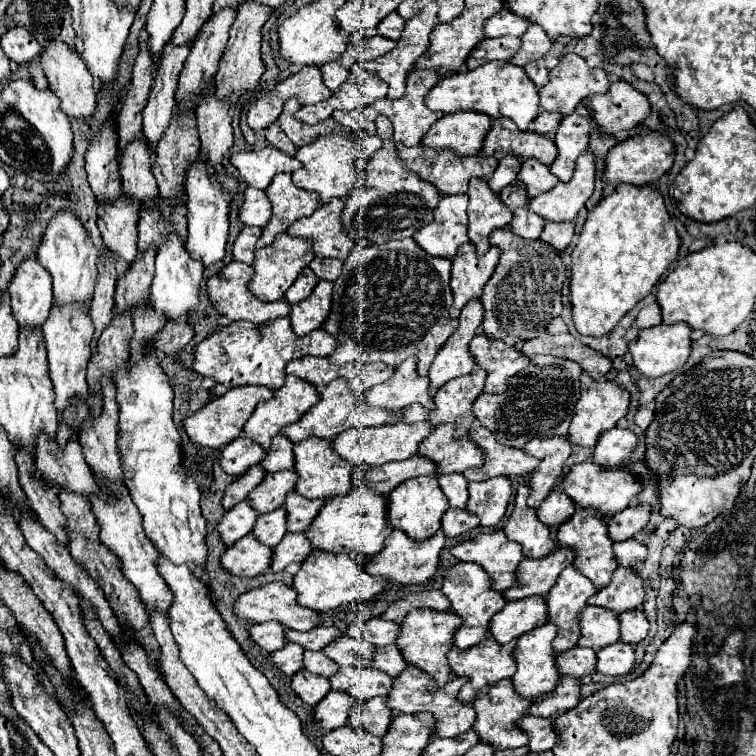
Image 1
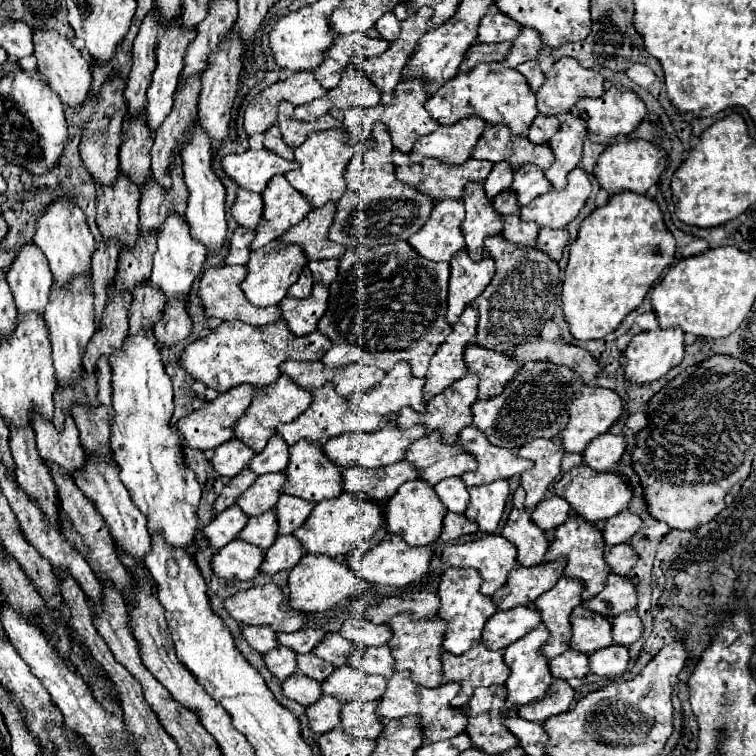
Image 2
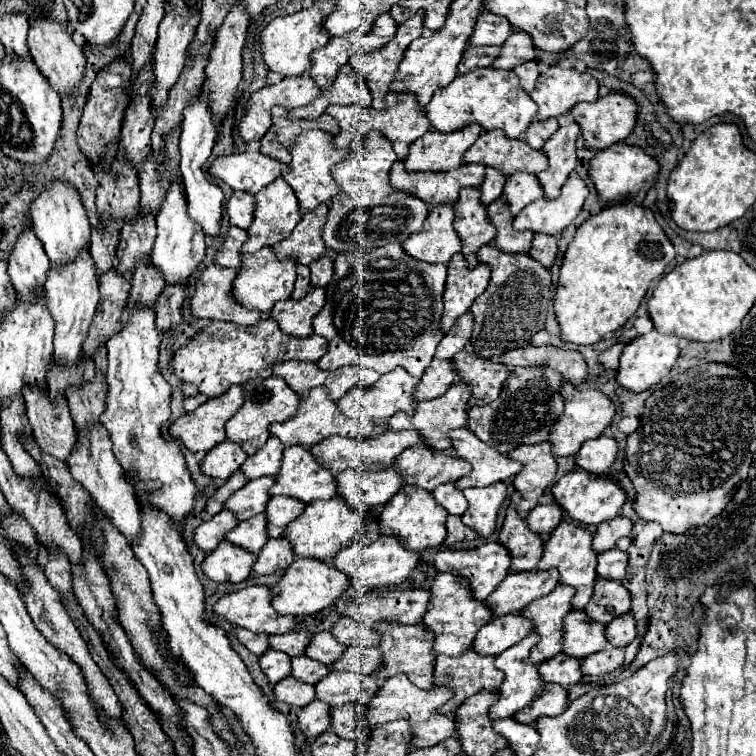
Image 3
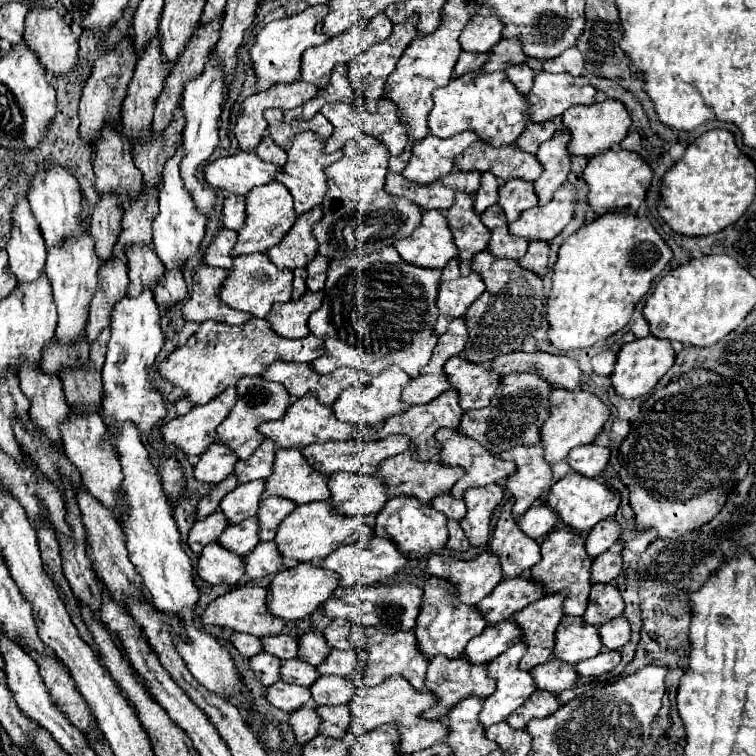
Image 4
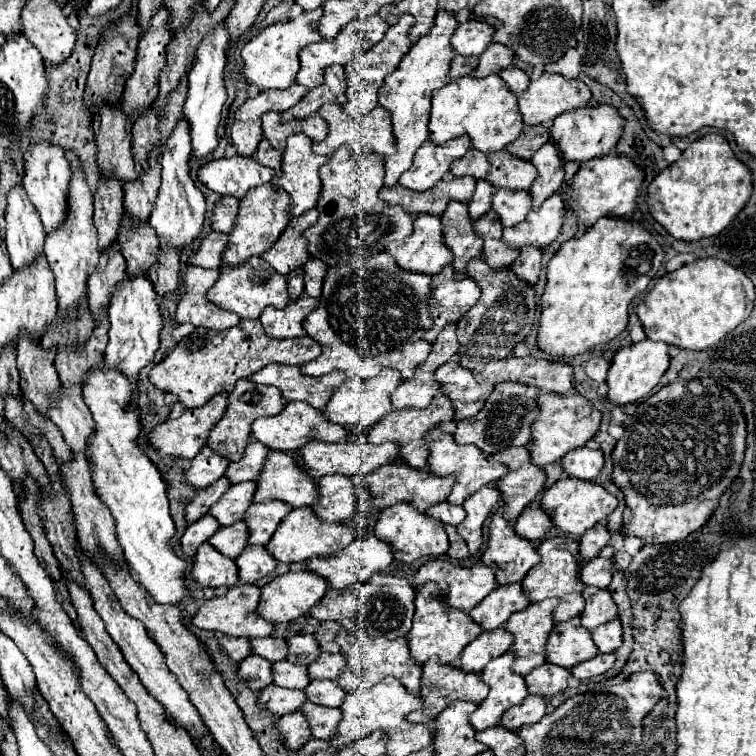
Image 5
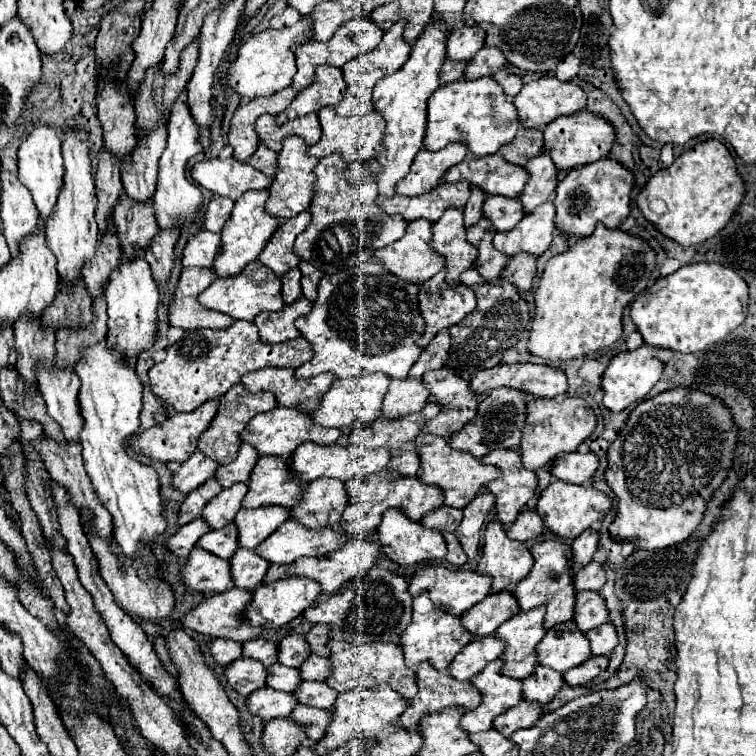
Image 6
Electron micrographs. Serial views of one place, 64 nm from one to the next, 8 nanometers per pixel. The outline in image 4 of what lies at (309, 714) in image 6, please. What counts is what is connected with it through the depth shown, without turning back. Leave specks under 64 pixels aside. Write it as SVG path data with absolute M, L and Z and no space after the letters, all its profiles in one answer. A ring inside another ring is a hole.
M318 706L316 710L320 712L322 718L320 734L340 738L340 740L350 738L350 744L358 740L356 736L348 736L348 720L352 720L352 712L348 706Z

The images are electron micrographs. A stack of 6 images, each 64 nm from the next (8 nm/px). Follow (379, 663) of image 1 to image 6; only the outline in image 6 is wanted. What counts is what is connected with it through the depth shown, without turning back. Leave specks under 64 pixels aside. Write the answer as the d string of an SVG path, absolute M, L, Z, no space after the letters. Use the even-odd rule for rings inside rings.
M310 656L302 666L302 680L326 680L332 672L332 662L324 656Z

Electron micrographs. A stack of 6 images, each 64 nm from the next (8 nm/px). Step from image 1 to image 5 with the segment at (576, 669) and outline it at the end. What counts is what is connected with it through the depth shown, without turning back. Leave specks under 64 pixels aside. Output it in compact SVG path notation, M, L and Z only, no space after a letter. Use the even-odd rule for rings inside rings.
M546 662L538 668L534 668L526 676L526 684L528 684L530 694L540 694L540 696L552 698L568 688L570 678L572 678L572 674L568 668L556 668L556 664Z

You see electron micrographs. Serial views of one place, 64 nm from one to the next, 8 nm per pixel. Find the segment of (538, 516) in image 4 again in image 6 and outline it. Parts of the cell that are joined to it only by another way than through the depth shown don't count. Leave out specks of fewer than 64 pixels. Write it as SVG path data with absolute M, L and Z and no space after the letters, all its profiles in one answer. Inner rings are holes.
M522 510L516 522L508 528L508 536L512 540L526 542L530 538L538 538L542 530L544 530L544 520L540 520L540 514L534 510Z

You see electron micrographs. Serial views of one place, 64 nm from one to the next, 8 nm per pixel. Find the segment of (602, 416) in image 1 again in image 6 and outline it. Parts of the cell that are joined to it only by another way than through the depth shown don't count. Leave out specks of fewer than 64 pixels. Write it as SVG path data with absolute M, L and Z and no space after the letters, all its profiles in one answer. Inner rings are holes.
M566 394L556 396L552 400L534 398L528 404L528 422L524 426L520 442L522 462L530 470L548 466L556 456L576 450L594 430L596 430L596 414L582 398L572 398Z

